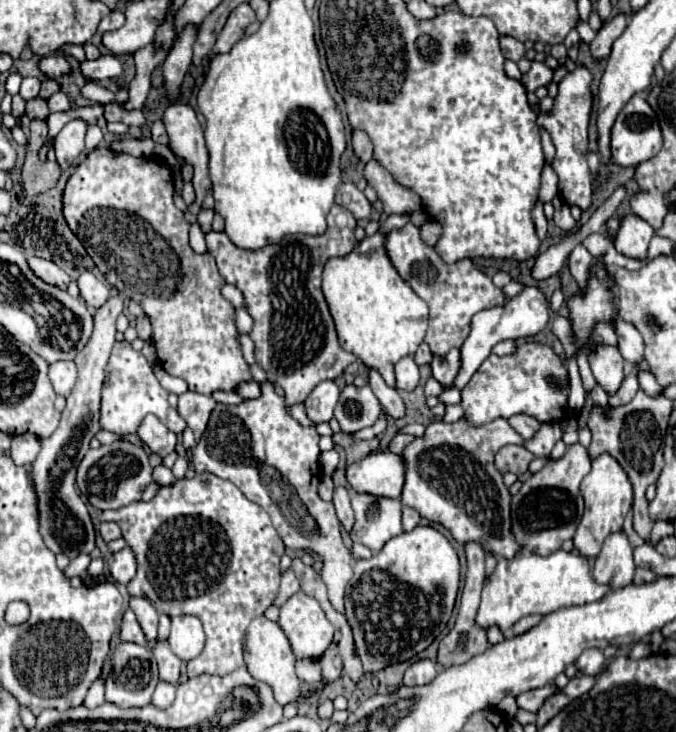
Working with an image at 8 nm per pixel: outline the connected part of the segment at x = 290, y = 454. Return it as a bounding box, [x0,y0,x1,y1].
[193,383,353,615]

